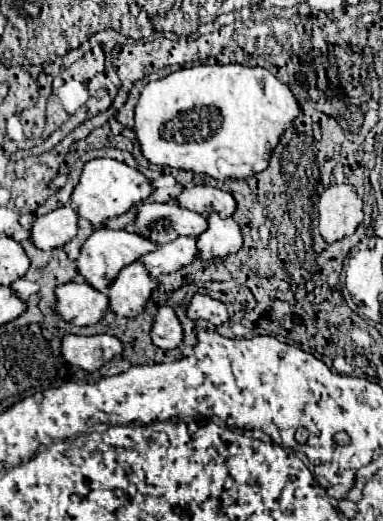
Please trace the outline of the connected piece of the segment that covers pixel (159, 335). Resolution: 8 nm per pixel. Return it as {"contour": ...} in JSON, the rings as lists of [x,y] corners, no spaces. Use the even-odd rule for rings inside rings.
{"contour":[[[160,306],[150,330],[152,344],[162,350],[172,350],[182,342],[182,326],[172,308]]]}

